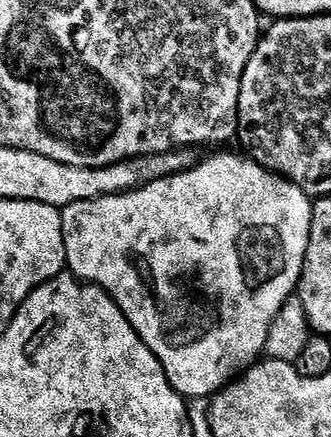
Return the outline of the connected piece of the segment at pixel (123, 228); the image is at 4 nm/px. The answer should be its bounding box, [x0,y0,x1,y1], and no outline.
[61,154,314,400]

